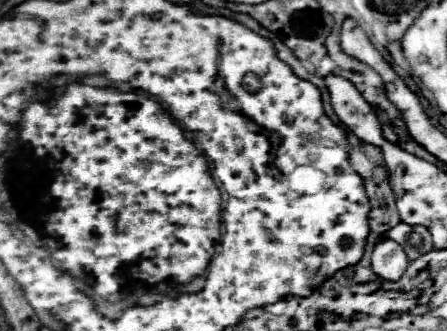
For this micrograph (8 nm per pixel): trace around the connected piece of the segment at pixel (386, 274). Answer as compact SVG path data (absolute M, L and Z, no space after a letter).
M376 244L372 252L372 270L384 280L398 280L404 272L404 266L400 266L400 252L380 252L378 256Z

